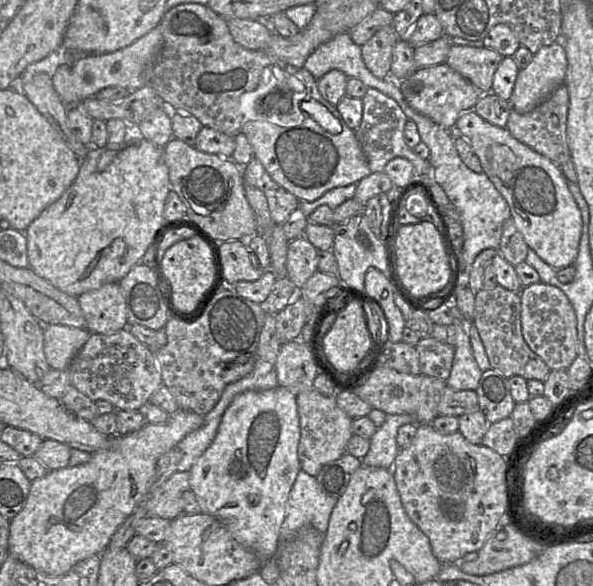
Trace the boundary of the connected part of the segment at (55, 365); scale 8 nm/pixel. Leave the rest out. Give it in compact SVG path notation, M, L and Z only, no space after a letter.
M44 325L44 353L51 369L68 369L75 355L90 338L88 329Z

